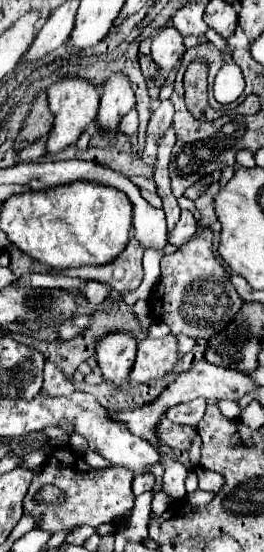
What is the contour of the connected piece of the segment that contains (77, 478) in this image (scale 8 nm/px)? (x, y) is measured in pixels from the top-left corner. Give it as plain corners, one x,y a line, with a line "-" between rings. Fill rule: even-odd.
49,441
41,443
41,445
27,445
33,447
33,451
43,451
45,453
45,463
41,465
41,471
33,475
31,487
25,495
25,515
31,515
35,519
35,529
41,531
49,531
49,533
57,533
57,531
65,531
65,529
75,529
81,525
91,525
97,527
101,523
111,523
117,517
121,517
123,513
133,509
133,501
135,495
131,493
131,479
133,473
129,469
123,467
105,467
105,469
93,469
87,465
87,461
79,455
79,453
71,453
67,447
53,447
49,445
-
43,485
57,485
67,493
67,501
59,507
45,507
45,505
37,505
35,503
35,493
39,487

